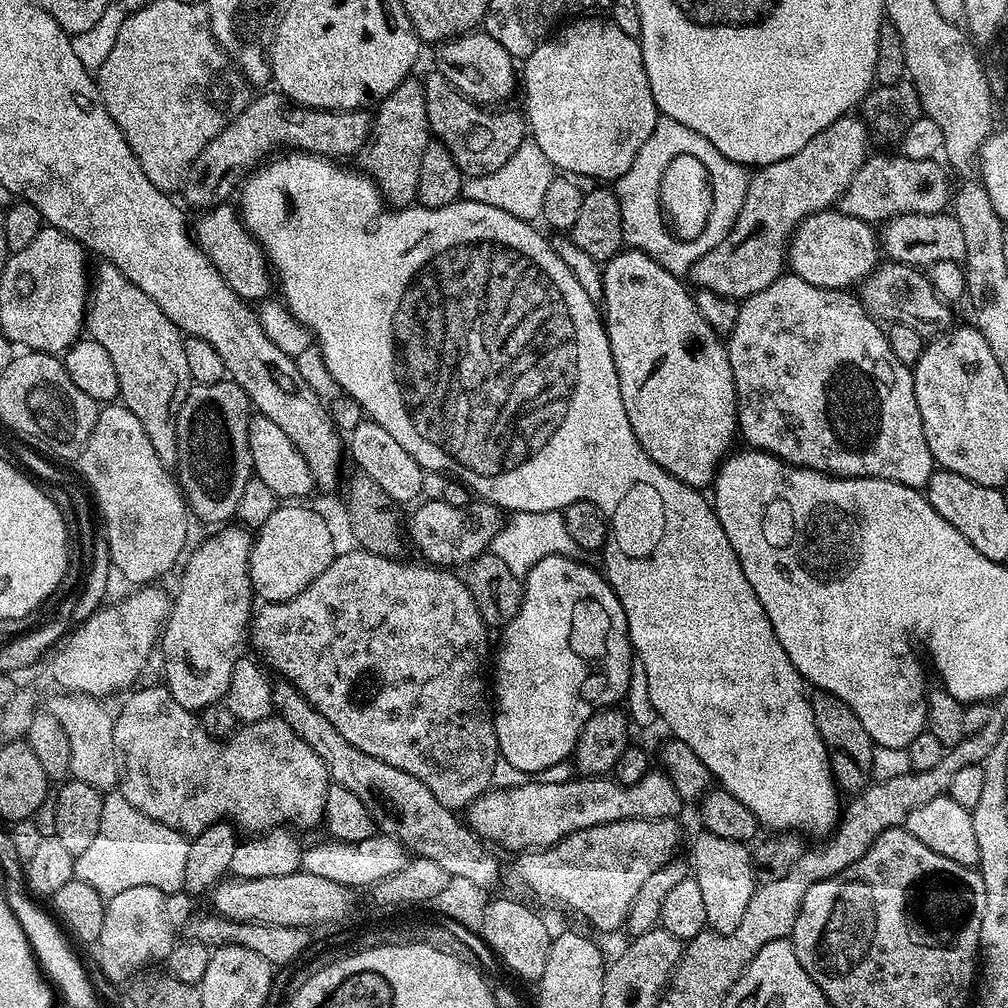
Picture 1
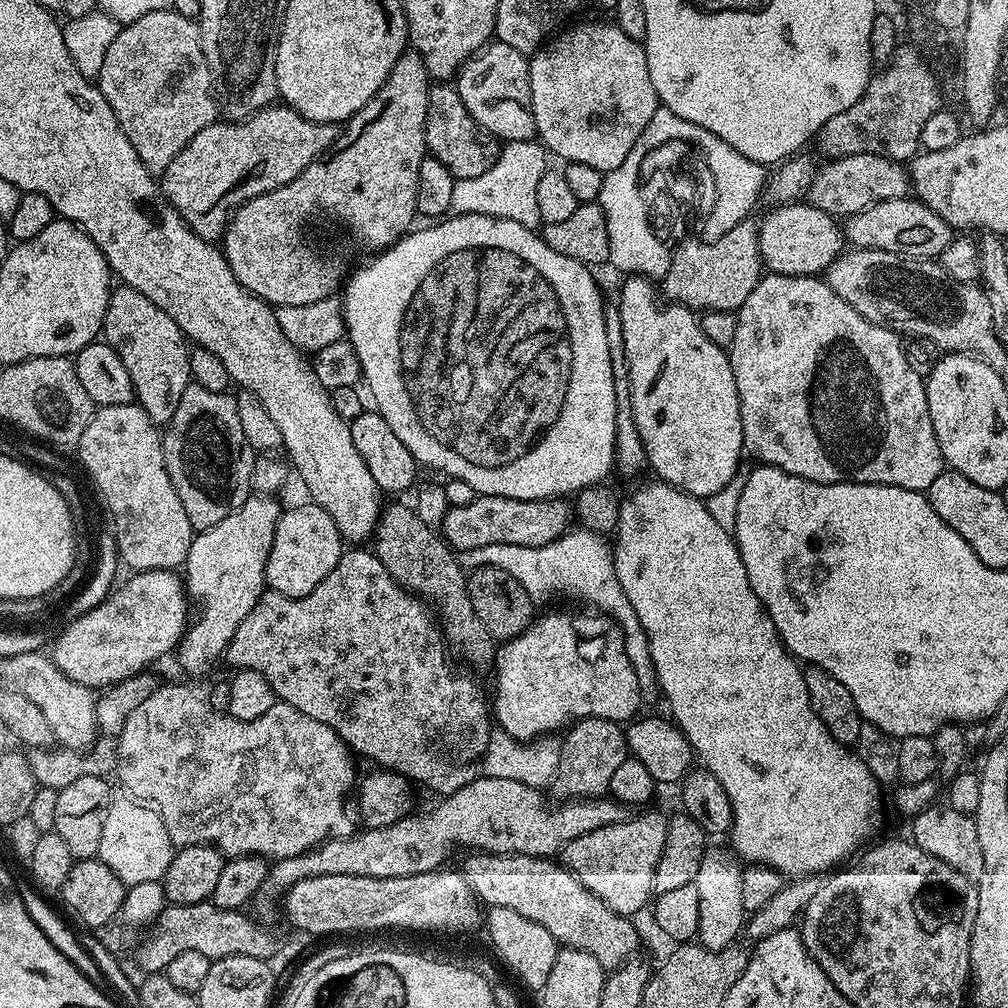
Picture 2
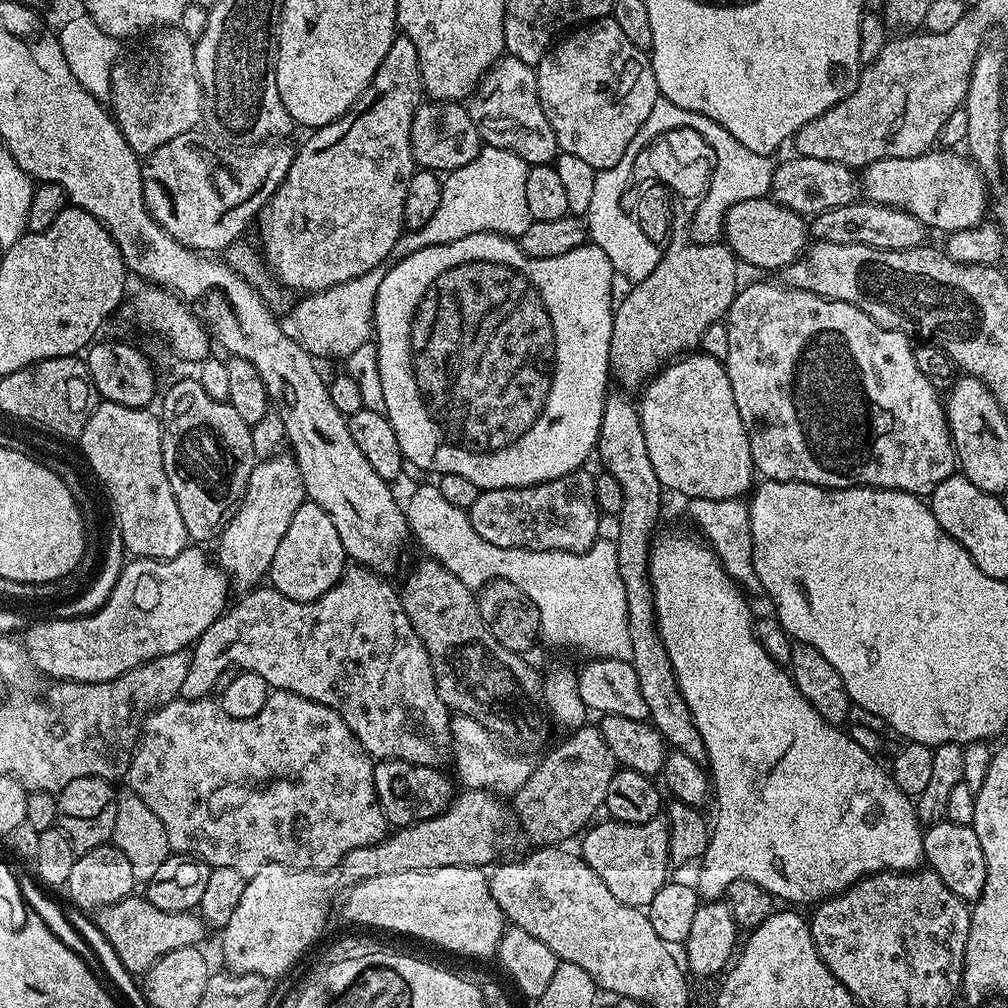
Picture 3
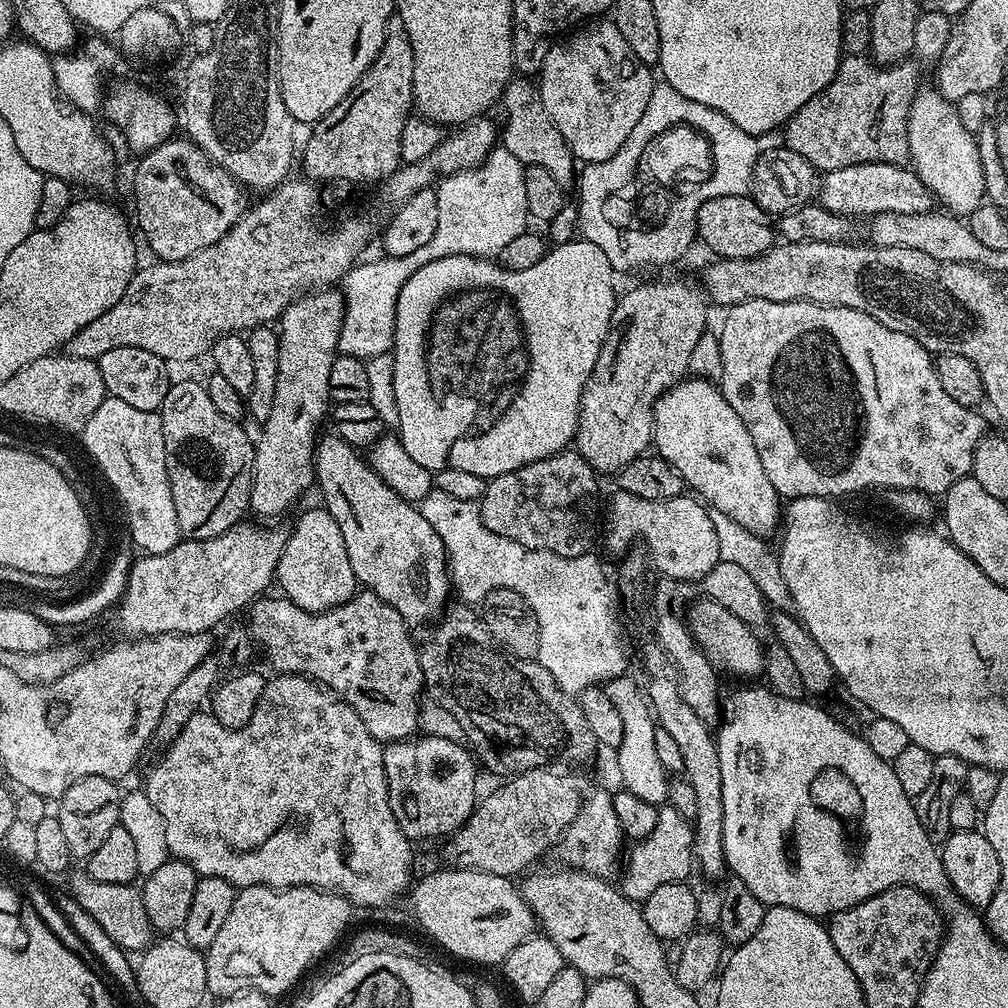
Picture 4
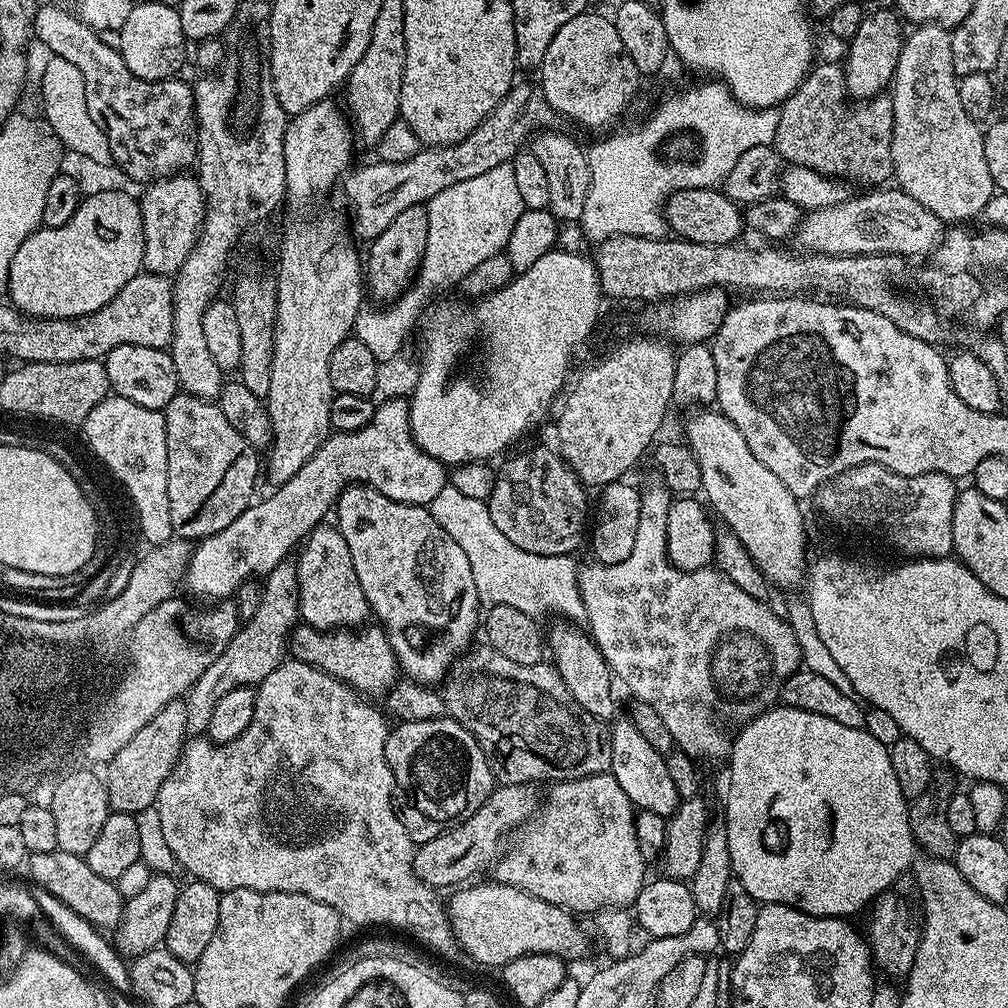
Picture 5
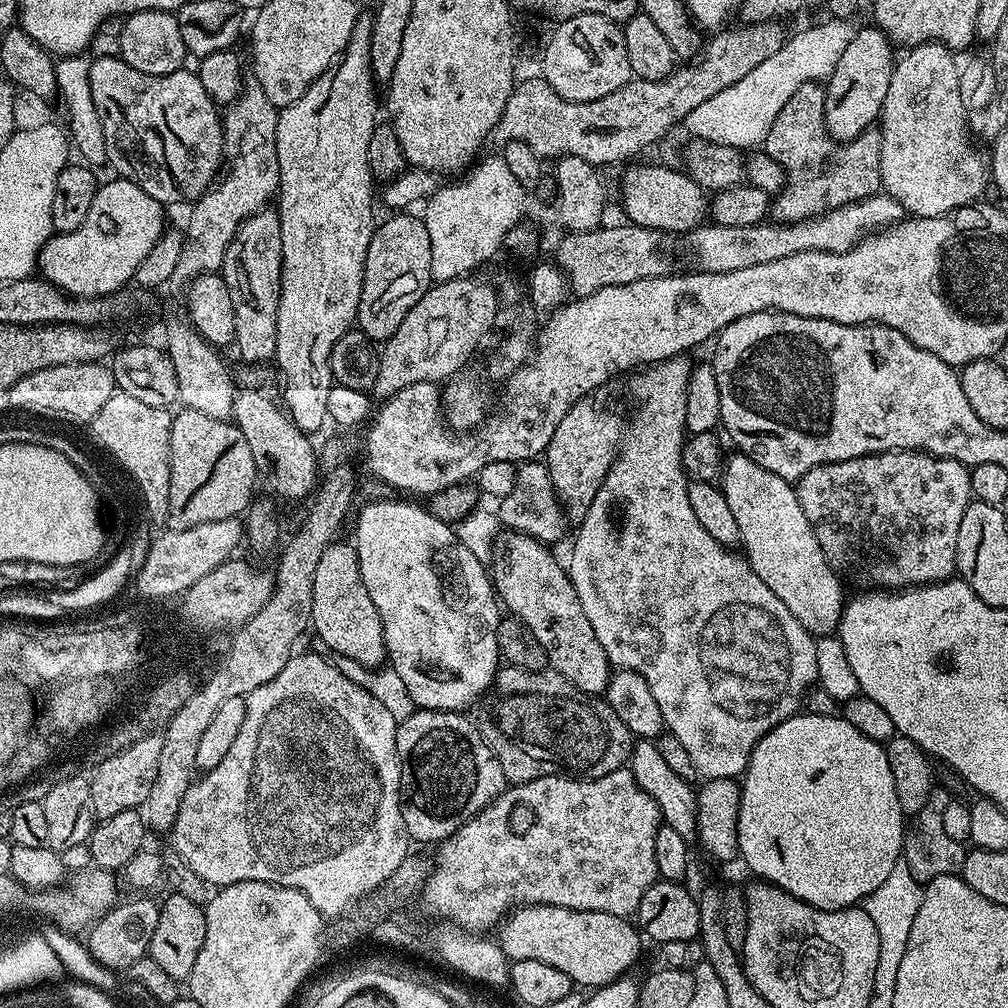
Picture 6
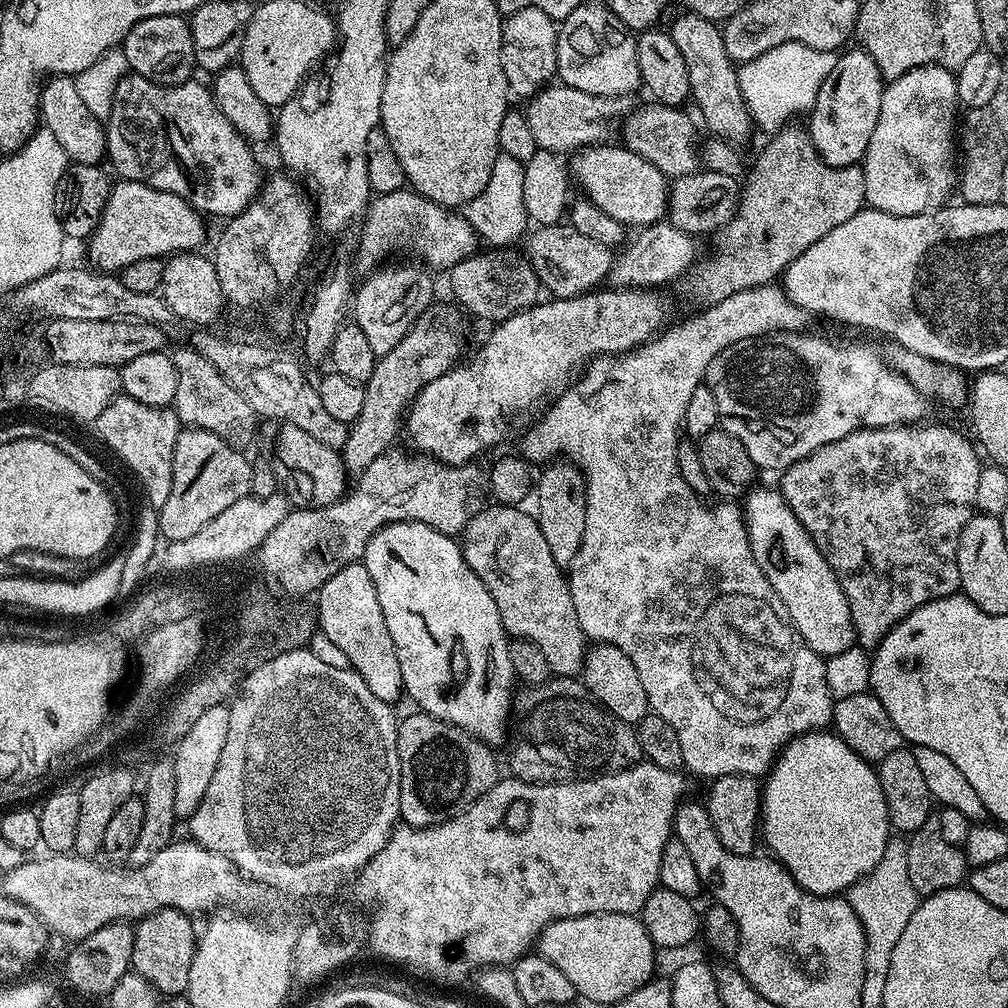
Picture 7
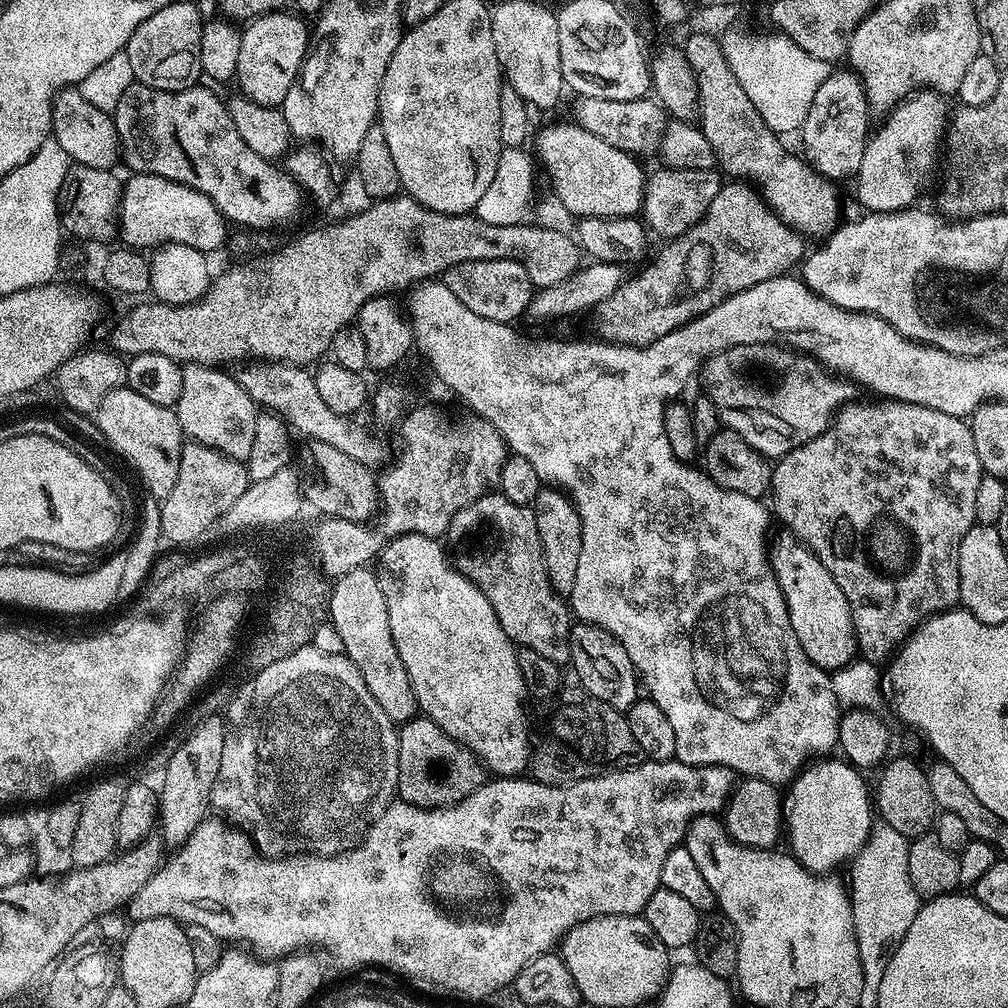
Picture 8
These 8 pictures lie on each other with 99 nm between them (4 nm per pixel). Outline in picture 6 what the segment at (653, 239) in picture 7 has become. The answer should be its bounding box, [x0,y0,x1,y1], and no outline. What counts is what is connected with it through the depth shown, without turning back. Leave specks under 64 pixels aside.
[686,192,905,273]

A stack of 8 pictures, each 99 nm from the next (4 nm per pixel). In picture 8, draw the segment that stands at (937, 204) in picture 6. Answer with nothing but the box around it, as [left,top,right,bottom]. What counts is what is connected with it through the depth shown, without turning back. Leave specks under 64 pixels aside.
[854,90,948,212]

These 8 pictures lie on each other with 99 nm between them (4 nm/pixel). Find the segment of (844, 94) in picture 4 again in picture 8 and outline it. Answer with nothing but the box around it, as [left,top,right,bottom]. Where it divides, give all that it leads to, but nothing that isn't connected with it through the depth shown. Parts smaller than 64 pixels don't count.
[591,182,806,346]

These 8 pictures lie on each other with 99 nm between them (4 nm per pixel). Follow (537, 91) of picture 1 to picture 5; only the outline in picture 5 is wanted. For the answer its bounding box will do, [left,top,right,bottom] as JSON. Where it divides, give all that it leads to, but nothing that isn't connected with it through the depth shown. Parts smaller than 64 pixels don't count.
[538,10,642,128]

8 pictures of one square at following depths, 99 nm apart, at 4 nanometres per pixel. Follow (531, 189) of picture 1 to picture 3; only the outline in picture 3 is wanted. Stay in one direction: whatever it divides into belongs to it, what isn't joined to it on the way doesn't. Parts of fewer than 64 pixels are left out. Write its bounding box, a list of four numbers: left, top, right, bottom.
[419,147,533,245]

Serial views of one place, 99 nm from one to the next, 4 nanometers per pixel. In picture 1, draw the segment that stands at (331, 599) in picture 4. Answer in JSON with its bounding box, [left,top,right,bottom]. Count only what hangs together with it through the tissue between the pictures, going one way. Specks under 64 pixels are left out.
[250,502,338,604]

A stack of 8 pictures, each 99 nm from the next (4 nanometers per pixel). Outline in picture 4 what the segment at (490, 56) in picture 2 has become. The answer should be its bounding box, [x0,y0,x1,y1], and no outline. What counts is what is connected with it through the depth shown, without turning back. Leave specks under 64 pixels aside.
[502,78,578,190]

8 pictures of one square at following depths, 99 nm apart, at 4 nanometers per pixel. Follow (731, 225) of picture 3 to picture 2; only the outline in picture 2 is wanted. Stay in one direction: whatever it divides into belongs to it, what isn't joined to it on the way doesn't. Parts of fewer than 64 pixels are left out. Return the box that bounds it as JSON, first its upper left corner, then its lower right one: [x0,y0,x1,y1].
[756,202,846,276]

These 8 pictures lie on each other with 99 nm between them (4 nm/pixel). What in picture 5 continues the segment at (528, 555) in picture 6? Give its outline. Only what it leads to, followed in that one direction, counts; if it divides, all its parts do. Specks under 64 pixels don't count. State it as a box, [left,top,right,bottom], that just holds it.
[548,623,617,721]

